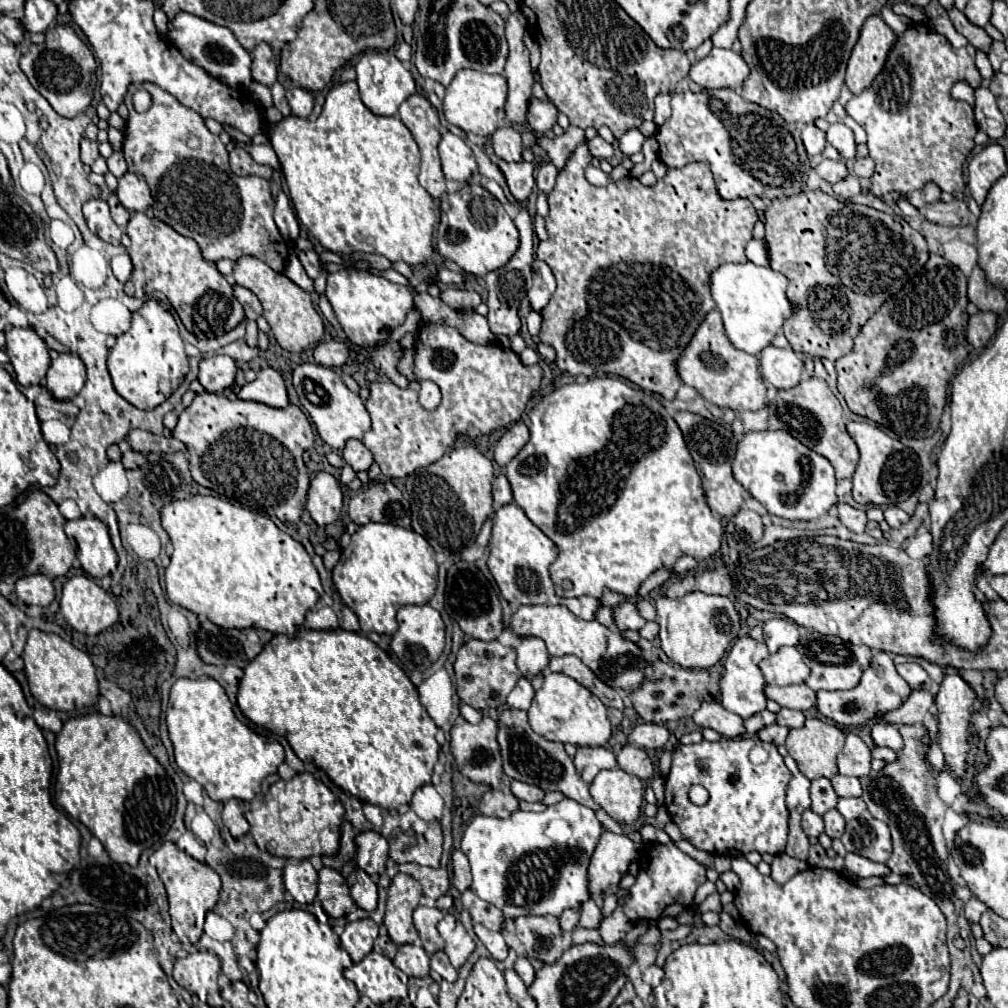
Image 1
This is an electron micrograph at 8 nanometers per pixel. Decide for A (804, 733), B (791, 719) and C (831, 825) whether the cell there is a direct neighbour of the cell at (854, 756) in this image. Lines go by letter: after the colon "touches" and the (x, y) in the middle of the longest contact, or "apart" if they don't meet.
A: touches (838, 754)
B: apart
C: apart

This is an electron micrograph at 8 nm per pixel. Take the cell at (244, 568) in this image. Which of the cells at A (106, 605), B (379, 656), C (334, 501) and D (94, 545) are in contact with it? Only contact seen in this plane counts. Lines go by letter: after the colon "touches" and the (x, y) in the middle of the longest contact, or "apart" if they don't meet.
A: apart
B: touches (287, 634)
C: apart
D: apart

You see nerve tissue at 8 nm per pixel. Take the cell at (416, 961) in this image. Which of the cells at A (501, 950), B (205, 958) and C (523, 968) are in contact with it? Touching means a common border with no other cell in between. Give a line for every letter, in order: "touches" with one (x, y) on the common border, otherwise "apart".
A: apart
B: apart
C: apart

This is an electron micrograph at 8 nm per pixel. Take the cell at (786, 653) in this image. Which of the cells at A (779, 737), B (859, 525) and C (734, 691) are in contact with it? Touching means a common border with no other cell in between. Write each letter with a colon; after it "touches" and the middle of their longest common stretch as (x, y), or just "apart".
A: apart
B: apart
C: touches (761, 670)

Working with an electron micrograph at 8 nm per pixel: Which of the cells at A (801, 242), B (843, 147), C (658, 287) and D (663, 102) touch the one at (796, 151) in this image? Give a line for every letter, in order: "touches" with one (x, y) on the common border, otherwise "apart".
A: touches (785, 196)
B: apart
C: touches (713, 179)
D: touches (671, 112)

